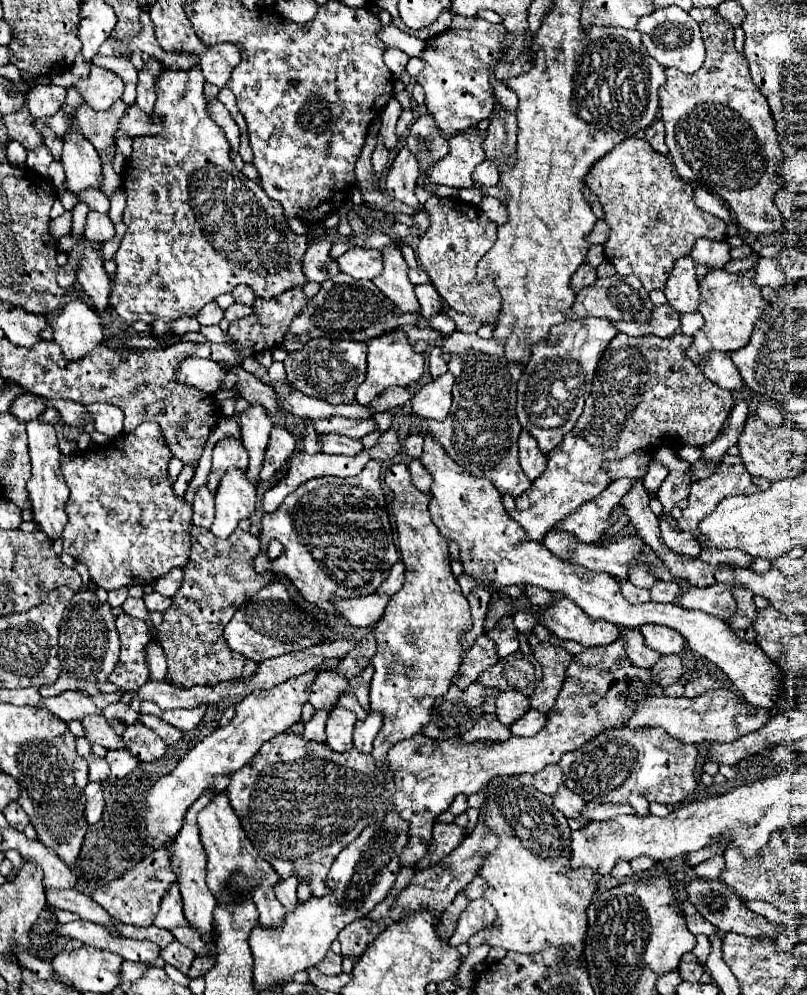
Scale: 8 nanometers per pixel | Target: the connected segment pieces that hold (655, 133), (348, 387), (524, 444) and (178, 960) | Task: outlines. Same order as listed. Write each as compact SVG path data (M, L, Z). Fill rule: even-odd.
M655 120L647 130L643 140L647 140L651 144L651 148L659 154L667 154L667 144L665 144L665 128L661 120Z
M313 338L301 350L289 352L285 358L285 376L291 388L321 398L331 404L351 404L355 402L355 390L365 380L367 370L367 342L355 340L331 340Z
M523 430L519 436L519 462L529 480L535 480L547 468L547 456L543 456L533 434L527 430Z
M171 942L169 946L161 948L161 954L159 954L167 964L175 966L177 970L181 970L183 974L189 972L189 966L191 962L195 960L195 954L193 950L189 950L187 946L181 946L179 942Z

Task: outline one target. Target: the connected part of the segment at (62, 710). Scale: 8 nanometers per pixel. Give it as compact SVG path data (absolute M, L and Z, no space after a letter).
M63 692L55 698L45 698L43 702L37 704L37 708L45 708L51 714L63 718L65 722L79 720L85 714L101 714L101 710L95 708L93 700L87 696L81 696L79 692Z

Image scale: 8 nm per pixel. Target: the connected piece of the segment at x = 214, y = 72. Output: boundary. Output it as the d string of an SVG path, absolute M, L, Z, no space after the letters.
M217 44L207 48L200 56L200 65L207 82L223 88L229 80L229 74L239 64L241 52L235 44Z

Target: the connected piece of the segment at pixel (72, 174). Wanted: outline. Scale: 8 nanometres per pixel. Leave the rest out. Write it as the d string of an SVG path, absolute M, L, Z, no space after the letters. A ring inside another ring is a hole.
M69 130L63 140L61 164L67 174L65 186L71 192L81 192L87 188L101 186L101 160L95 146L77 130Z

